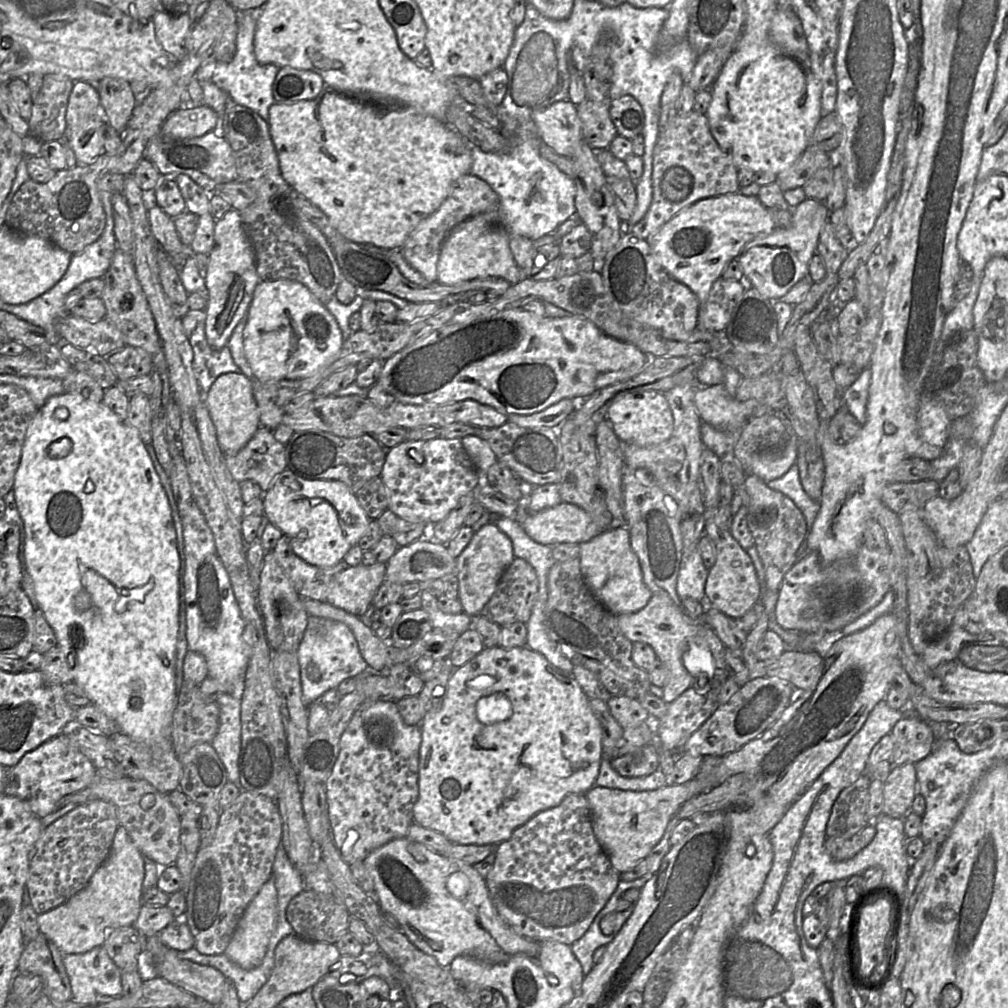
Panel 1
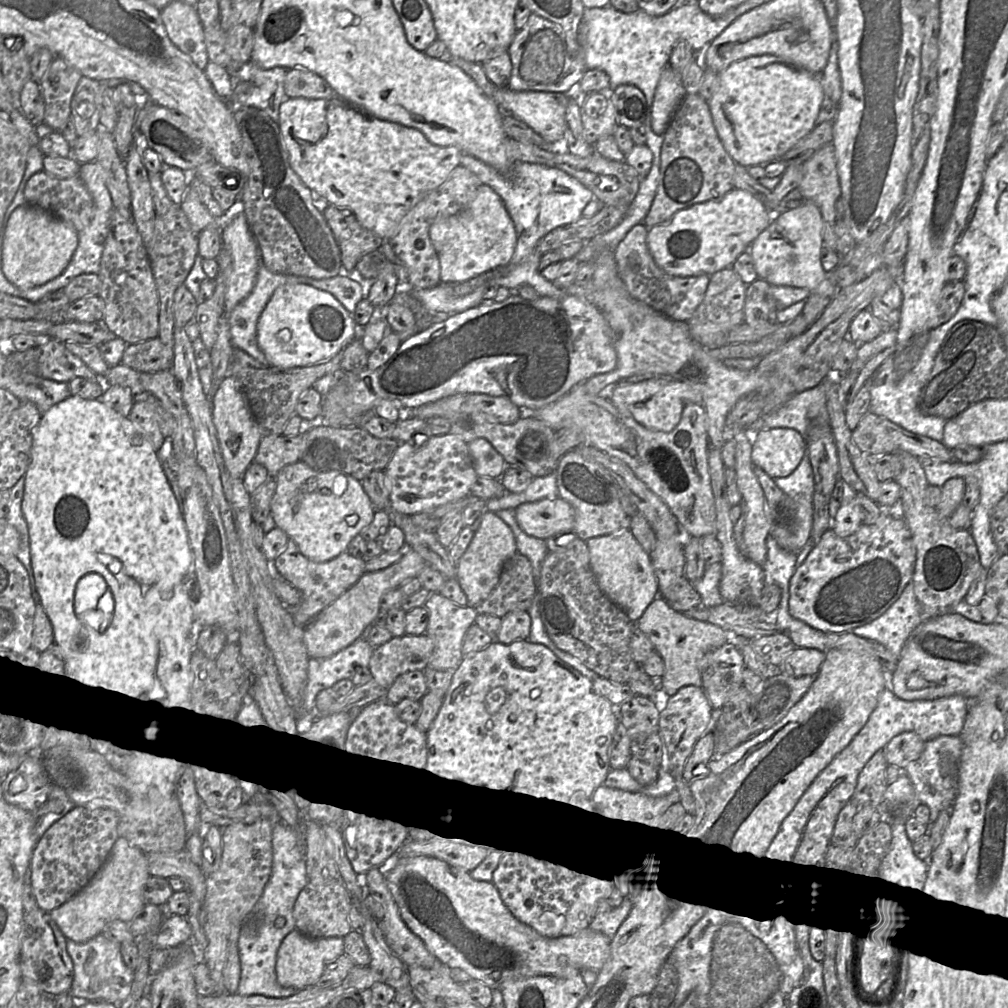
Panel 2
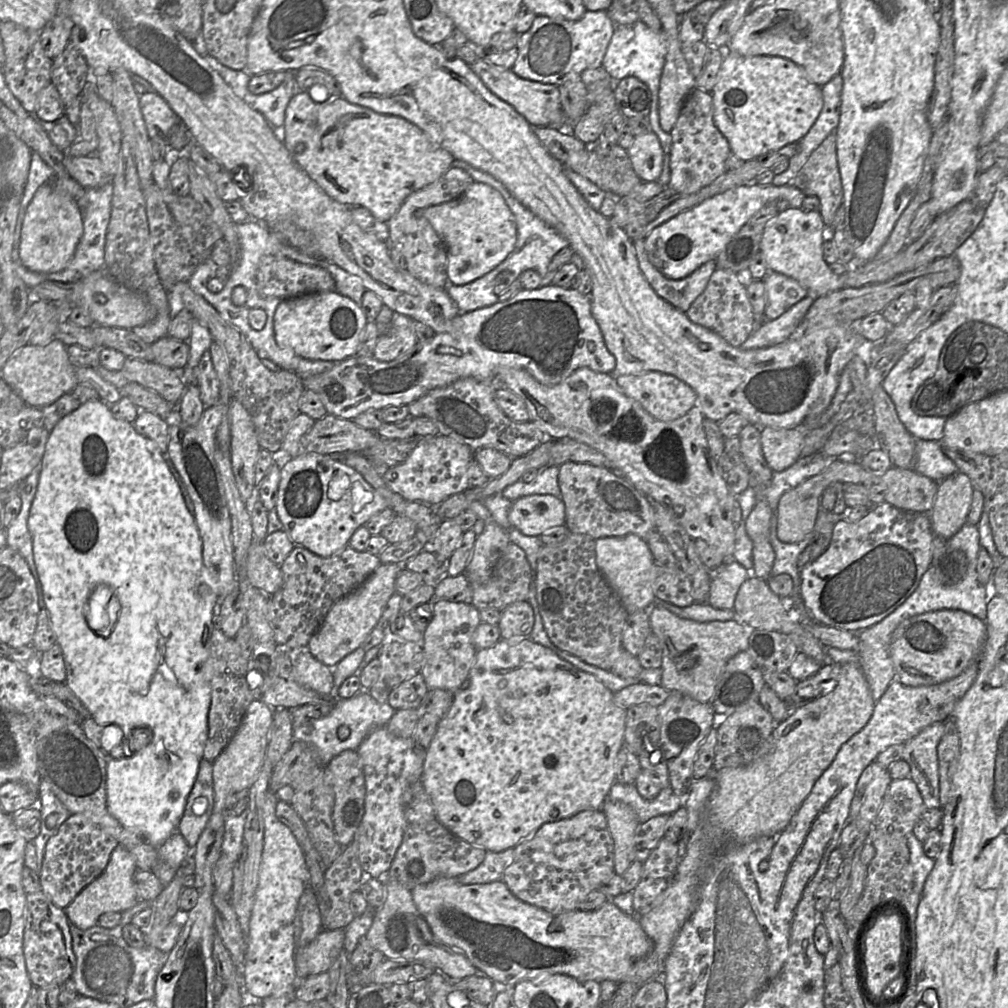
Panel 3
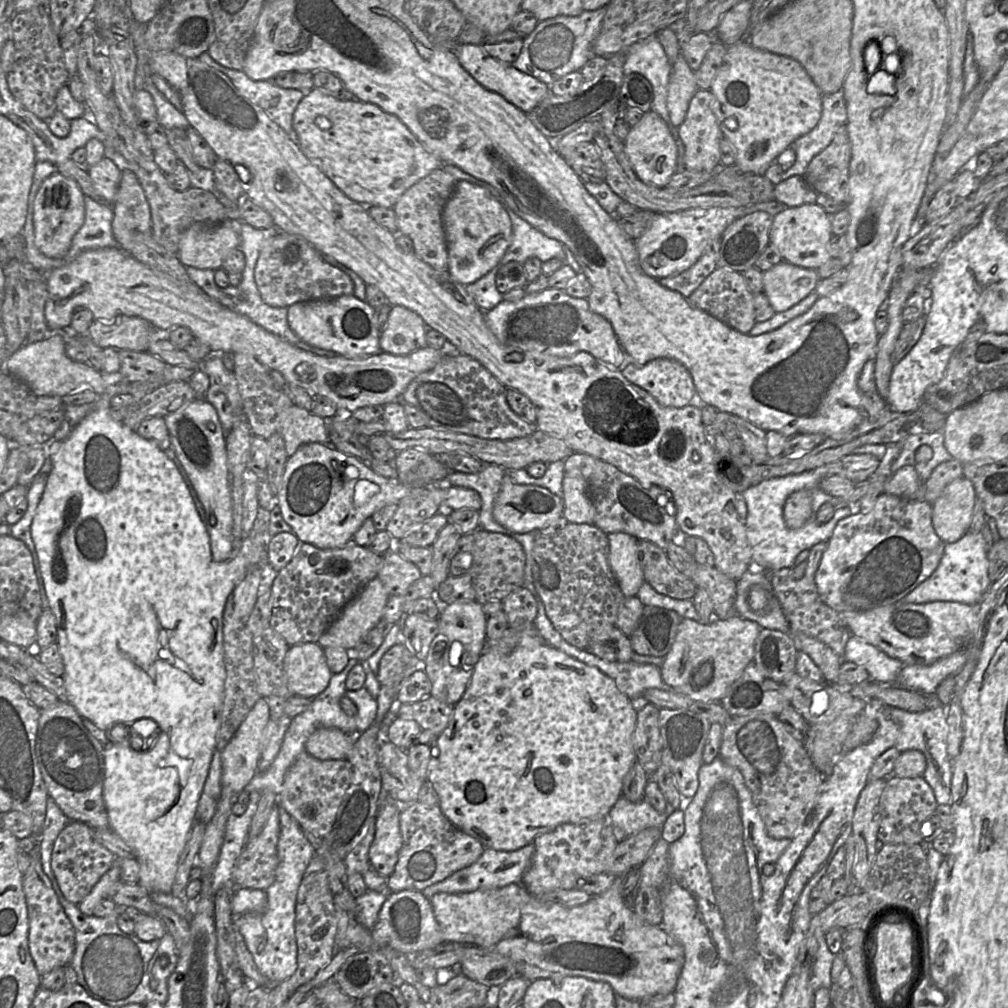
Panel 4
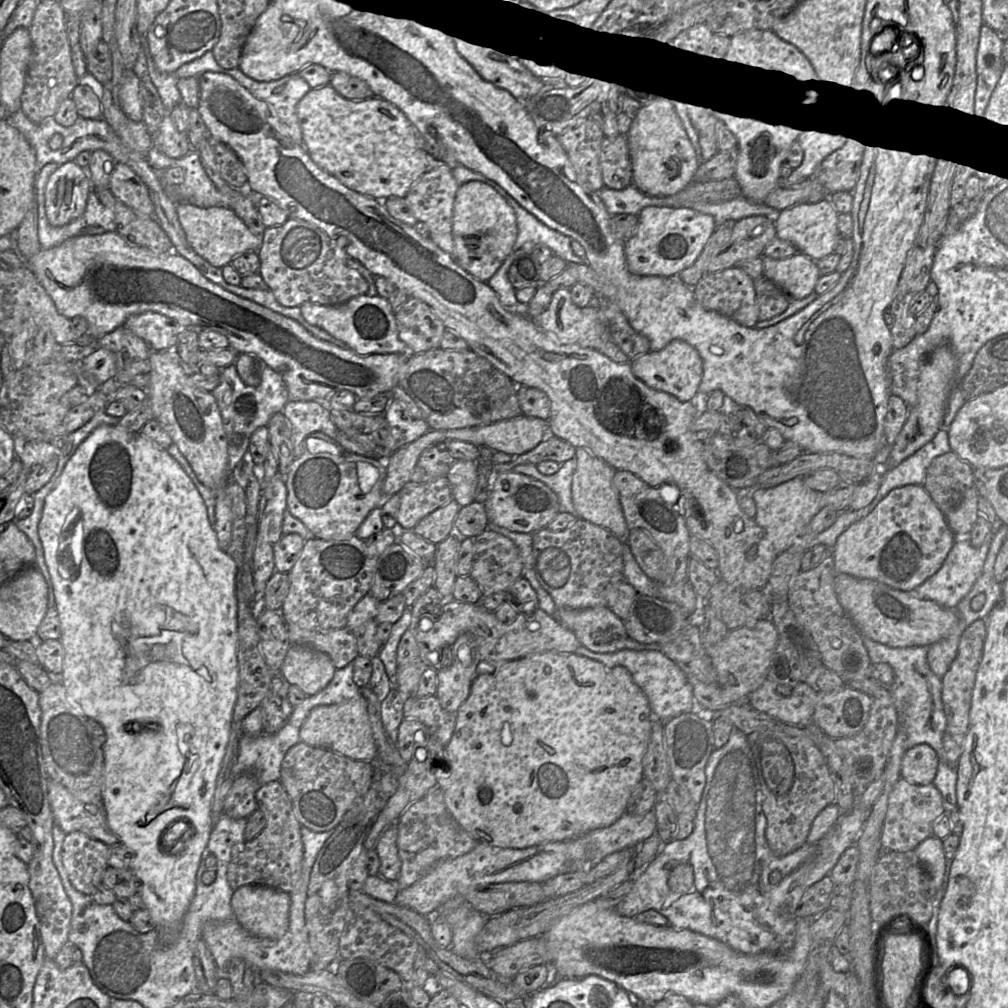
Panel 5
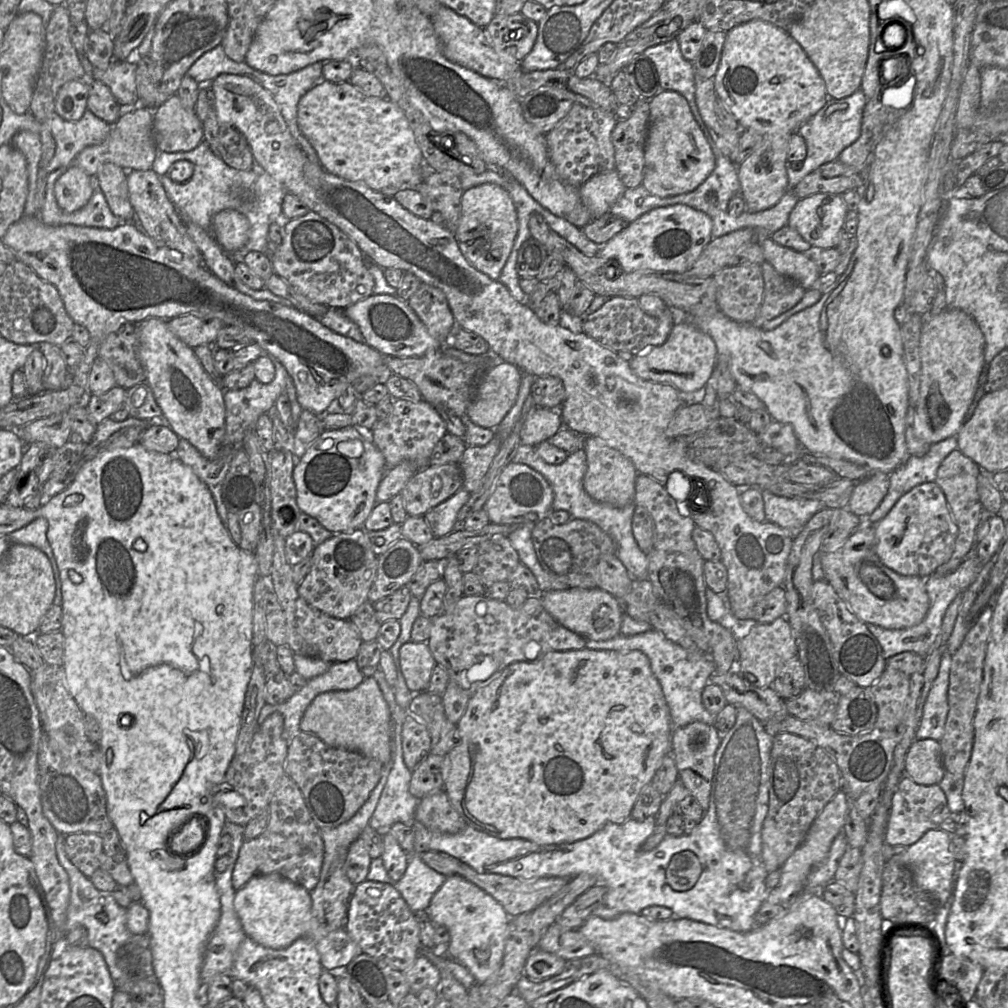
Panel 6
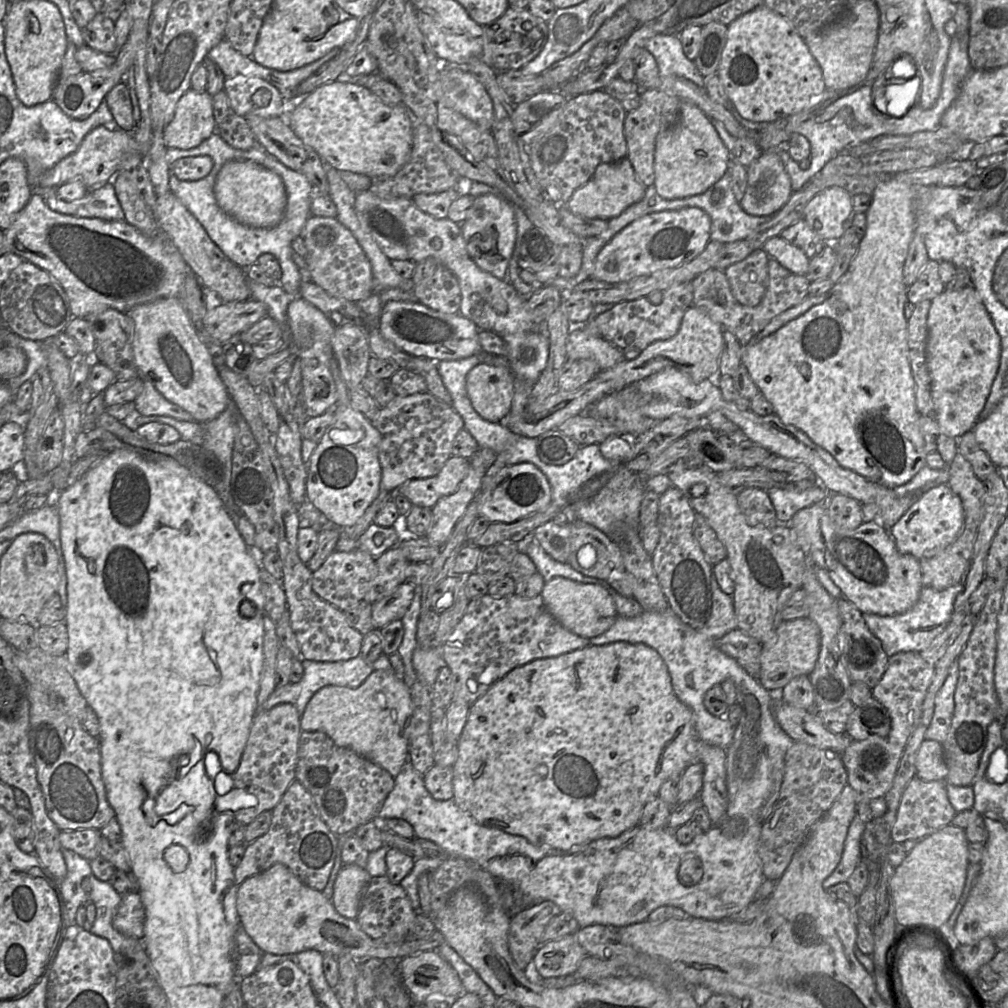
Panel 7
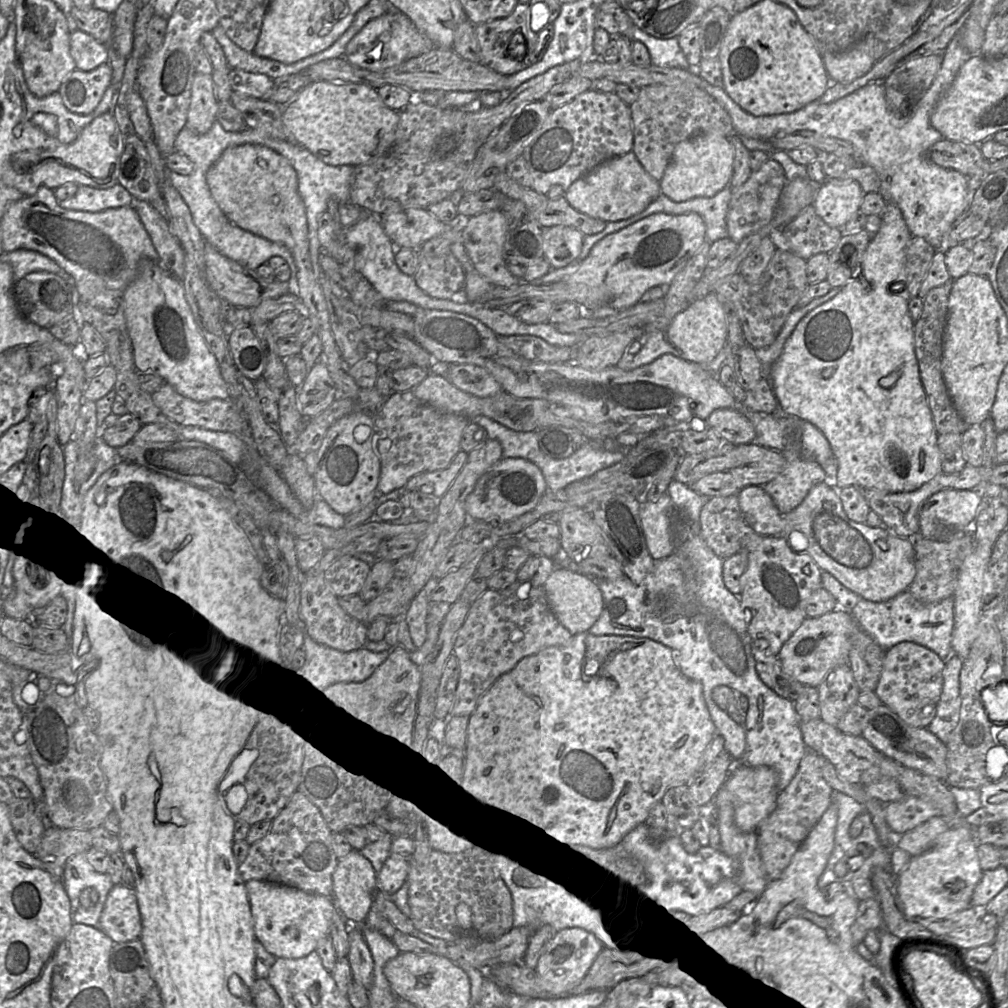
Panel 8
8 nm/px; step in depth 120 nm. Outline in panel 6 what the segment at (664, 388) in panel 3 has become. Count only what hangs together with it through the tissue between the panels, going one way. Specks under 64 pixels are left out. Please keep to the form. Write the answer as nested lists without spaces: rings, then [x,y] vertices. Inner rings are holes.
[[[690,321],[675,324],[667,340],[660,346],[648,349],[629,361],[631,370],[640,378],[668,384],[679,392],[693,393],[703,389],[717,363],[717,347],[708,334]]]

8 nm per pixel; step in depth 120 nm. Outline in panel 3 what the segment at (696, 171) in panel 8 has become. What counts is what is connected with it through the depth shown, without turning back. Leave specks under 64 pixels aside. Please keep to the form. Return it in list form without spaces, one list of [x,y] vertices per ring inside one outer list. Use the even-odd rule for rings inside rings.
[[[653,131],[635,136],[627,152],[642,182],[658,180],[662,173],[664,151]]]

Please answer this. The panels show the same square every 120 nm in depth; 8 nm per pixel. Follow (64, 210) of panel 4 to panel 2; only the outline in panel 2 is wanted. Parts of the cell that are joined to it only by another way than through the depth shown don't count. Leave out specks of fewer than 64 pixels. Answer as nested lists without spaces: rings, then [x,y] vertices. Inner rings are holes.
[[[21,205],[11,214],[4,230],[1,268],[9,282],[22,290],[56,278],[69,265],[79,242],[79,233],[51,213]]]

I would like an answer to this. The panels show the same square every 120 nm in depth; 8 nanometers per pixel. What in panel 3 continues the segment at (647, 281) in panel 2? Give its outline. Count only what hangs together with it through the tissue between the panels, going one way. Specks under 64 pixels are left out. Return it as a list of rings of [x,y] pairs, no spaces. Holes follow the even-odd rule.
[[[632,239],[639,268],[655,293],[676,309],[686,312],[694,300],[704,291],[715,269],[716,259],[700,265],[682,279],[670,279],[663,275],[649,261],[644,239]]]

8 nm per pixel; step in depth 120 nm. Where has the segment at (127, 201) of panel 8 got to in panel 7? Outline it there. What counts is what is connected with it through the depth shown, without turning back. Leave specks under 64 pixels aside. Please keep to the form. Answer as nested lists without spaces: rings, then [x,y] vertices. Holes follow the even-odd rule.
[[[112,182],[89,189],[83,198],[73,202],[61,200],[56,194],[56,188],[35,189],[35,191],[40,191],[47,206],[60,214],[107,221],[124,220],[124,213]]]

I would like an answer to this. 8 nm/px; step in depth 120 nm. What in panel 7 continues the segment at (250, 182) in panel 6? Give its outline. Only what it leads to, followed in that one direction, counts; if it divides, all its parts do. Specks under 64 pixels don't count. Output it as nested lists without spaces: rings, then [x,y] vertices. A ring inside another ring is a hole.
[[[216,131],[195,148],[187,150],[168,148],[165,158],[170,166],[179,158],[196,156],[208,156],[211,159],[212,168],[210,172],[203,178],[195,181],[182,181],[170,172],[170,191],[197,219],[210,239],[218,246],[224,255],[236,266],[243,268],[245,272],[249,266],[256,263],[261,254],[272,254],[277,259],[282,273],[278,285],[290,296],[294,298],[298,297],[302,277],[299,268],[293,260],[292,242],[300,236],[307,219],[311,216],[310,204],[315,195],[315,189],[310,181],[302,173],[286,167],[272,154],[265,151],[259,144],[246,151],[238,150],[228,145]],[[233,160],[252,161],[276,173],[282,179],[287,203],[283,218],[277,225],[268,228],[250,227],[238,222],[219,207],[214,194],[216,176],[225,163]]]

